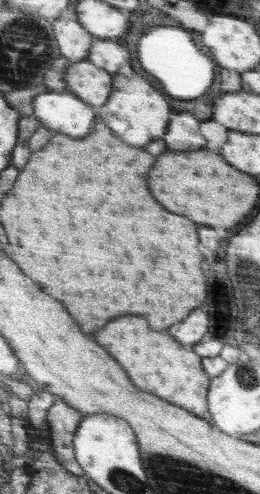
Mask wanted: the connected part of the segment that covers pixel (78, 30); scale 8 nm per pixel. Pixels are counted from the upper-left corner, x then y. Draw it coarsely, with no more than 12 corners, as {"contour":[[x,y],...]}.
{"contour":[[78,20],[53,21],[62,56],[89,57],[95,41]]}

